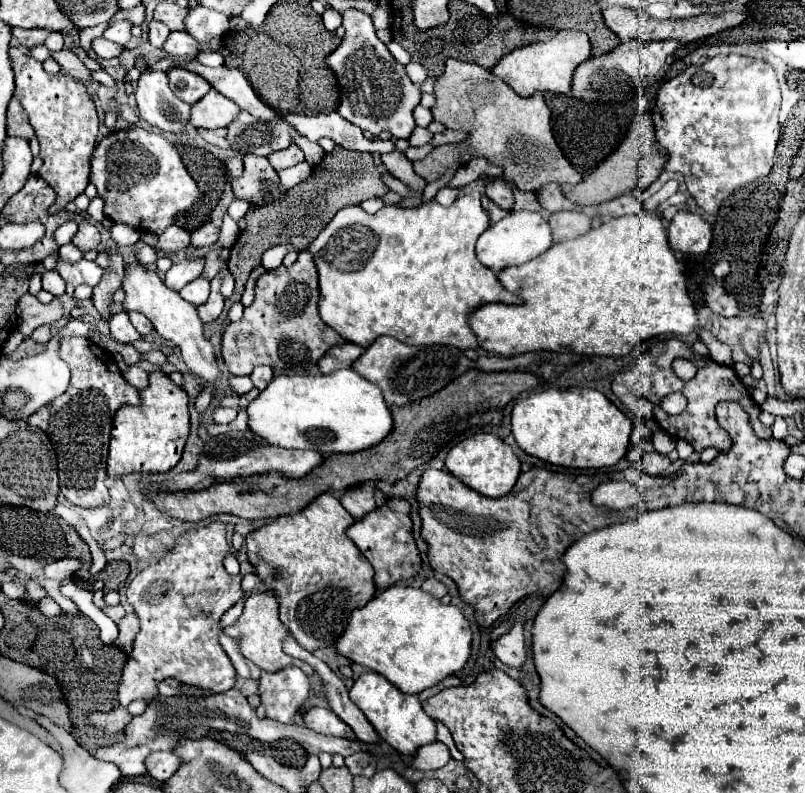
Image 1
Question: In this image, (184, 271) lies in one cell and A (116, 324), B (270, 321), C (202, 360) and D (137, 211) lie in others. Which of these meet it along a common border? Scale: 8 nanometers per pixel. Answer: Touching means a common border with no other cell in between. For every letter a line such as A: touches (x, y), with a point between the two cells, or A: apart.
A: apart
B: apart
C: touches (169, 287)
D: apart

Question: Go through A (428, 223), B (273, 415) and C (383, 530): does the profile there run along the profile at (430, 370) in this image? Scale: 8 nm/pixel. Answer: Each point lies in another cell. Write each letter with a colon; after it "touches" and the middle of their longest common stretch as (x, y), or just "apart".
A: touches (412, 344)
B: touches (373, 384)
C: apart

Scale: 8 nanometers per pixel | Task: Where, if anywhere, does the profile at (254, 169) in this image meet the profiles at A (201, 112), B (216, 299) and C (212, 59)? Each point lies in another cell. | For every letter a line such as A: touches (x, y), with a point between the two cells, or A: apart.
A: apart
B: apart
C: apart

